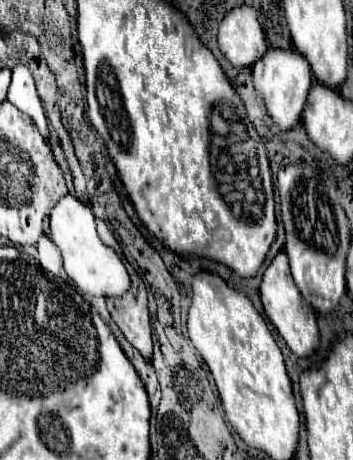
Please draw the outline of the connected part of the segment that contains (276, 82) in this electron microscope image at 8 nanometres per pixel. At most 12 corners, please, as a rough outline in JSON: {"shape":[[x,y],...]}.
{"shape":[[270,48],[254,86],[272,120],[302,116],[312,68],[294,48]]}

